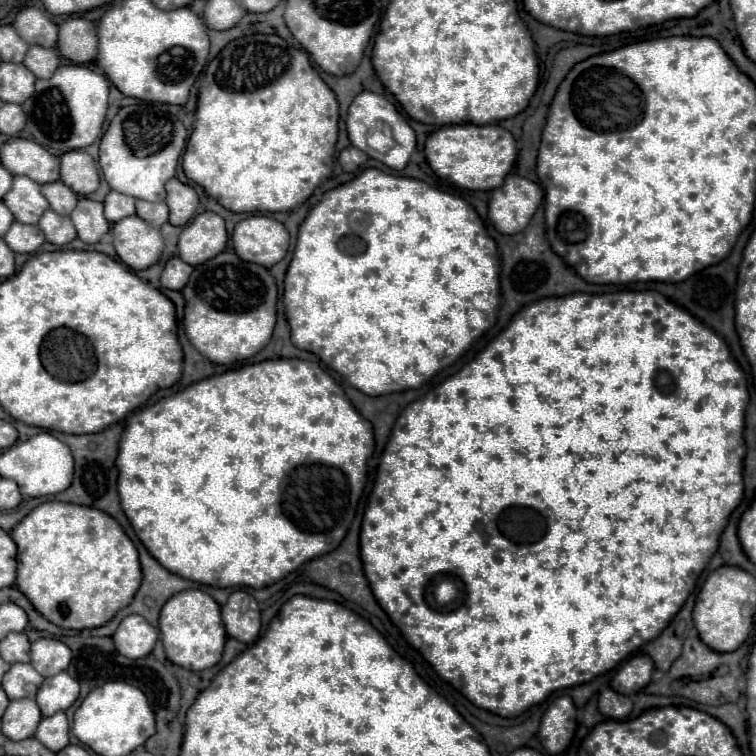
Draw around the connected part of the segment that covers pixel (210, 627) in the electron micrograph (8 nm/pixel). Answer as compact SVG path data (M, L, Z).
M184 590L174 594L160 612L160 638L170 662L186 670L206 670L218 664L222 658L226 630L220 618L220 606L216 600L202 590Z

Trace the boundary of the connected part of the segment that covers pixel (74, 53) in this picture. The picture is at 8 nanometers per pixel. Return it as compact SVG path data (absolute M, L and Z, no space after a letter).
M68 18L60 24L58 50L74 64L86 64L96 58L96 24L86 18Z

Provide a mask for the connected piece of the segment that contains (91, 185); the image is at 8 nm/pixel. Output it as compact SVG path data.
M70 150L62 156L60 178L66 186L70 186L80 196L92 194L100 184L94 158L84 150Z

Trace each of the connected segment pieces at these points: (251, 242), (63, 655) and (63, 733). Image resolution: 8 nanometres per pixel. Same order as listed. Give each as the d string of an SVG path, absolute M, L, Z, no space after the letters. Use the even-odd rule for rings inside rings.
M250 216L236 224L232 234L234 250L246 262L256 262L270 268L288 252L286 228L268 216Z
M38 638L32 644L30 656L32 656L32 666L42 676L52 676L66 670L72 660L70 648L56 638Z
M56 712L54 716L42 718L40 726L36 728L36 740L40 740L48 750L60 752L64 746L68 746L70 740L70 726L64 712Z

